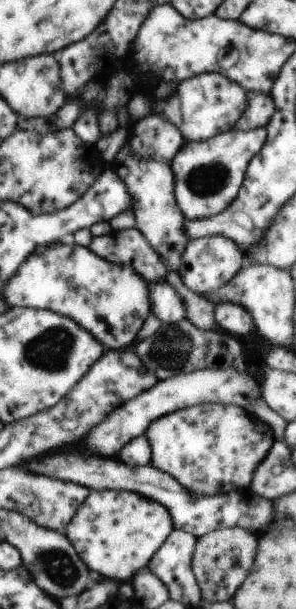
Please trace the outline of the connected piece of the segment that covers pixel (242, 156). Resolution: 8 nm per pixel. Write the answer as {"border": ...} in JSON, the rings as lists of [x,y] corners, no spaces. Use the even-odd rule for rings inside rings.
{"border":[[[265,128],[242,132],[230,129],[209,141],[186,142],[170,161],[176,202],[187,220],[204,220],[224,212],[236,200],[250,161],[265,145]]]}

